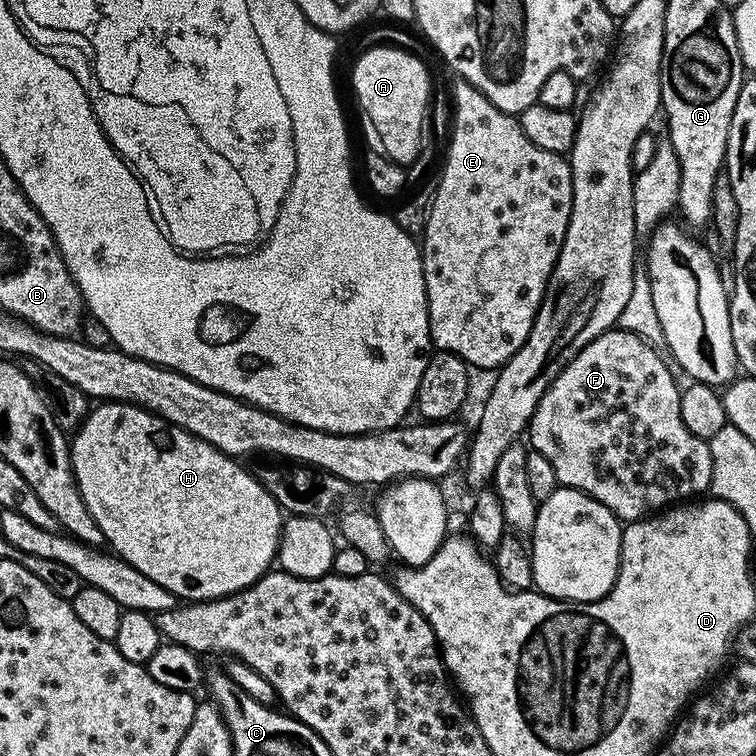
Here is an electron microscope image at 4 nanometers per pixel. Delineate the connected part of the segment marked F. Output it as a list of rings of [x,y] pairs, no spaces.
[[[619,326],[610,328],[598,338],[591,340],[565,364],[568,365],[557,376],[555,373],[551,377],[548,389],[542,394],[542,398],[532,415],[532,420],[526,429],[526,440],[531,451],[542,454],[542,458],[546,458],[546,462],[550,462],[550,466],[554,466],[557,485],[565,488],[577,488],[578,491],[593,496],[598,502],[602,502],[602,506],[609,508],[616,515],[616,519],[621,522],[642,520],[645,516],[655,514],[669,506],[691,501],[711,489],[714,465],[712,465],[712,452],[708,449],[711,448],[709,441],[698,438],[694,434],[690,434],[690,430],[686,430],[686,422],[682,422],[682,410],[680,409],[681,393],[675,385],[674,378],[666,368],[663,355],[647,340]]]

